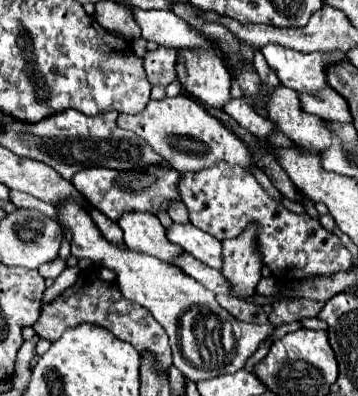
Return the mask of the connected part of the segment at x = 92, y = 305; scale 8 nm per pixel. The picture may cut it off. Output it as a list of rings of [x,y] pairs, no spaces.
[[[84,270],[80,272],[78,280],[74,286],[66,288],[58,298],[54,298],[50,304],[42,308],[42,314],[38,322],[32,326],[36,334],[48,342],[56,342],[64,330],[74,328],[78,324],[96,324],[106,330],[110,330],[114,336],[118,336],[124,342],[130,342],[140,354],[152,352],[156,358],[156,366],[162,374],[168,372],[172,366],[172,354],[170,354],[170,344],[168,336],[160,328],[160,324],[146,312],[142,306],[136,306],[134,302],[128,302],[116,282],[106,282],[98,276],[96,270]]]

